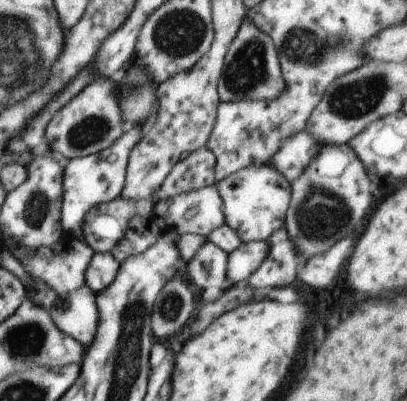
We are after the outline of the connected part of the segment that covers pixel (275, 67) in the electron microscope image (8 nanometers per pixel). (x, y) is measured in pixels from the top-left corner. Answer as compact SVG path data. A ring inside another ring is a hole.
M246 16L239 25L235 38L229 45L223 68L218 78L218 93L221 101L239 99L271 100L286 92L285 71L280 66L278 52L272 38L261 32Z

